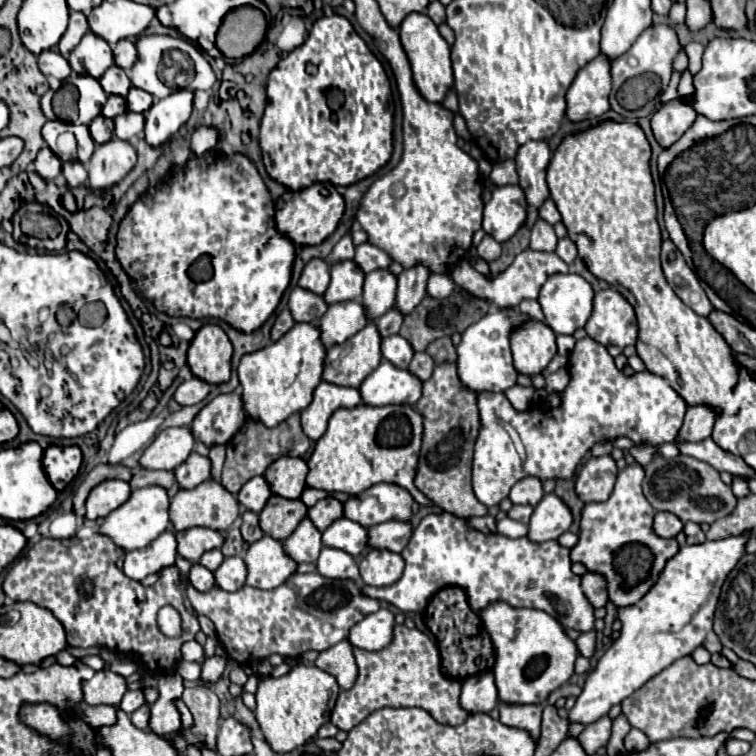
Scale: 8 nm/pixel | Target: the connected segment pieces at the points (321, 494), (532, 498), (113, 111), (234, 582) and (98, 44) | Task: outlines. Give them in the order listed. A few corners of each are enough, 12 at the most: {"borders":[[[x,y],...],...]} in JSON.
{"borders":[[[309,487],[304,490],[301,500],[310,508],[318,500],[330,496],[346,502],[344,493],[331,493]],[[522,478],[512,486],[514,504],[536,506],[544,496],[542,480]],[[108,96],[102,116],[116,118],[126,112],[126,100]],[[226,558],[214,572],[216,584],[236,592],[246,584],[242,558]],[[84,34],[68,62],[76,74],[102,78],[114,64],[108,42]]]}

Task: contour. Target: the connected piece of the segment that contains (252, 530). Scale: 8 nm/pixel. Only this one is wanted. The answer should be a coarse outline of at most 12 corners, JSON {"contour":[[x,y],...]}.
{"contour":[[242,514],[242,538],[256,542],[264,536],[258,514]]}

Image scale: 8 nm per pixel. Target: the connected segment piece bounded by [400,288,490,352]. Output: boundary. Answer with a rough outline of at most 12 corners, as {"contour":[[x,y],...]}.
{"contour":[[464,288],[426,296],[404,316],[400,336],[422,352],[436,338],[462,334],[490,302]]}

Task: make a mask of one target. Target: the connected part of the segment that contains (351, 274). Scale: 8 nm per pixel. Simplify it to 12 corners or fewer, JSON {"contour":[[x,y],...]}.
{"contour":[[354,260],[332,264],[328,304],[362,298],[364,272]]}

